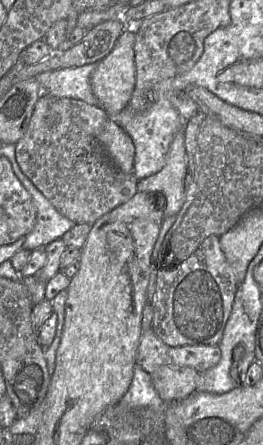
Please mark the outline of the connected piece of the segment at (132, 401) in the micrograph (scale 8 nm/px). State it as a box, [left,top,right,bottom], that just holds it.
[116,364,165,411]

